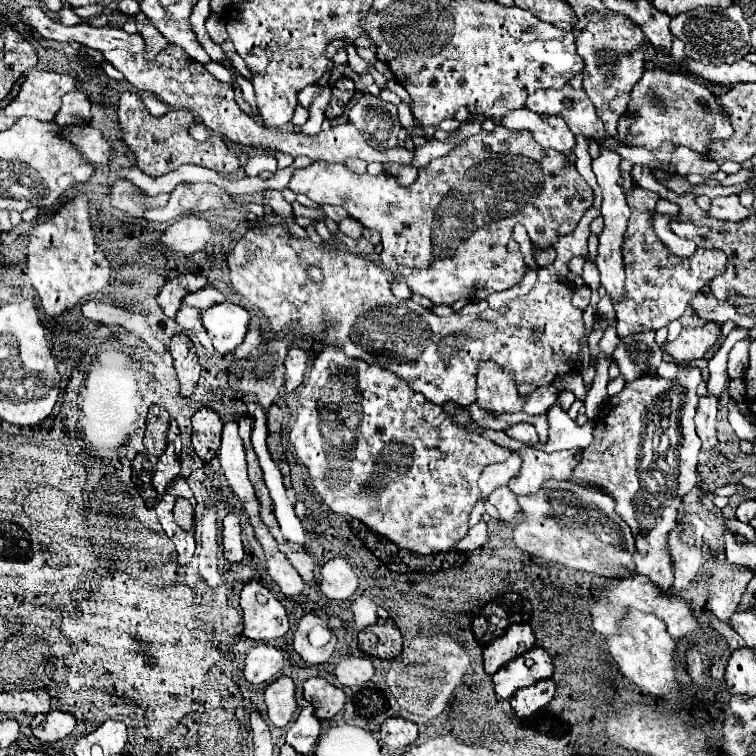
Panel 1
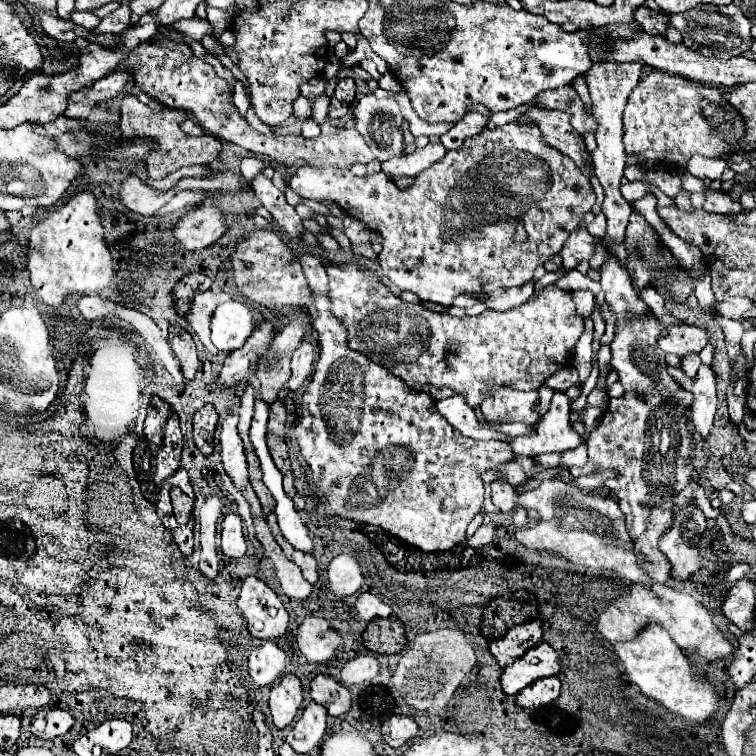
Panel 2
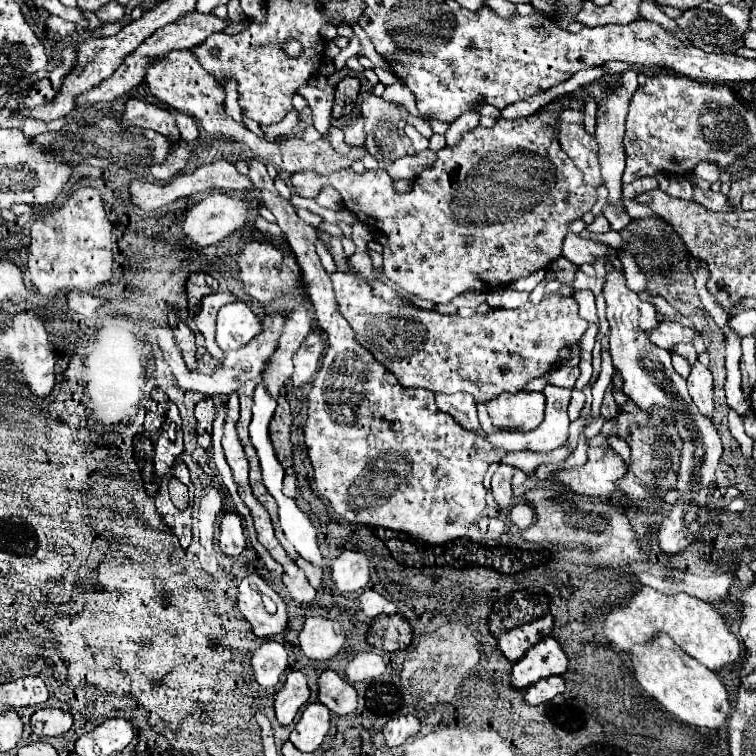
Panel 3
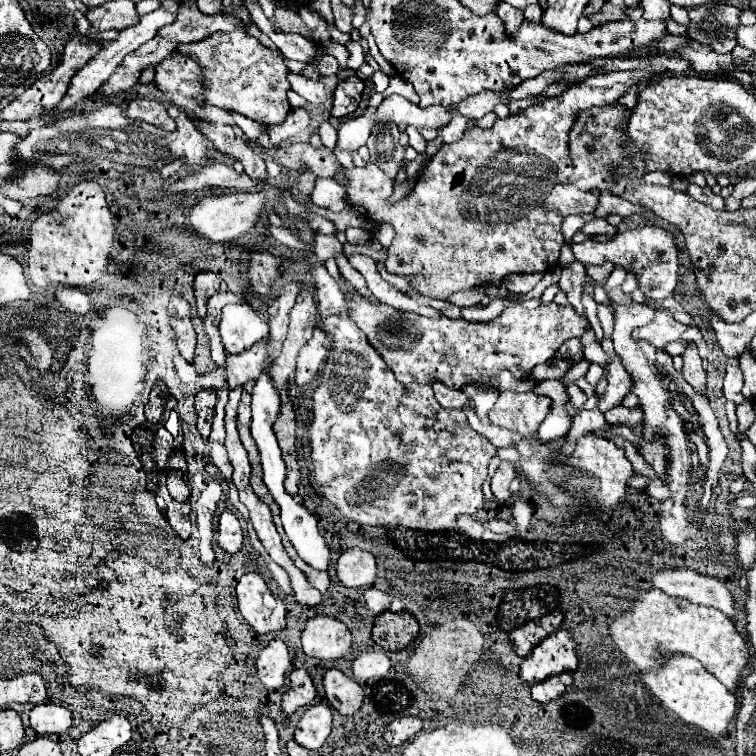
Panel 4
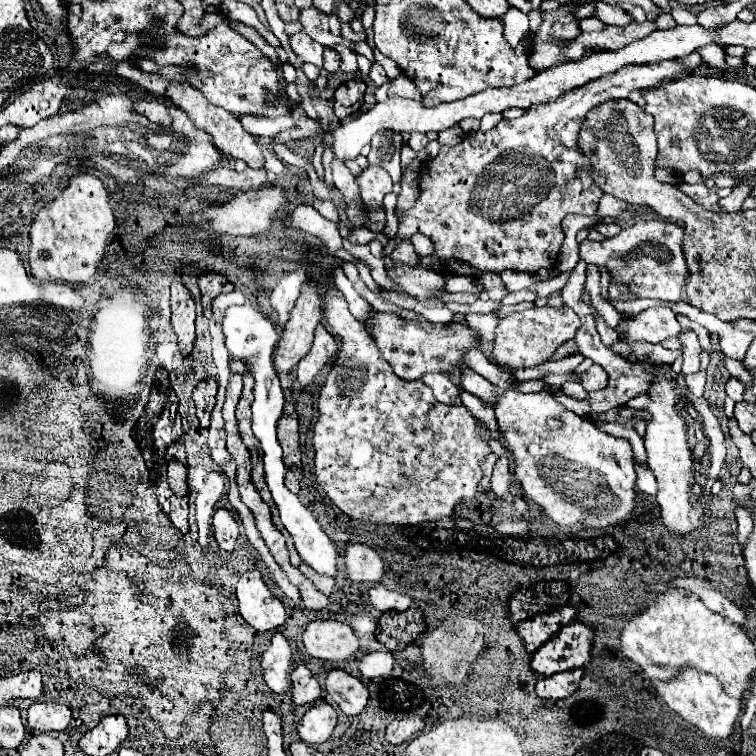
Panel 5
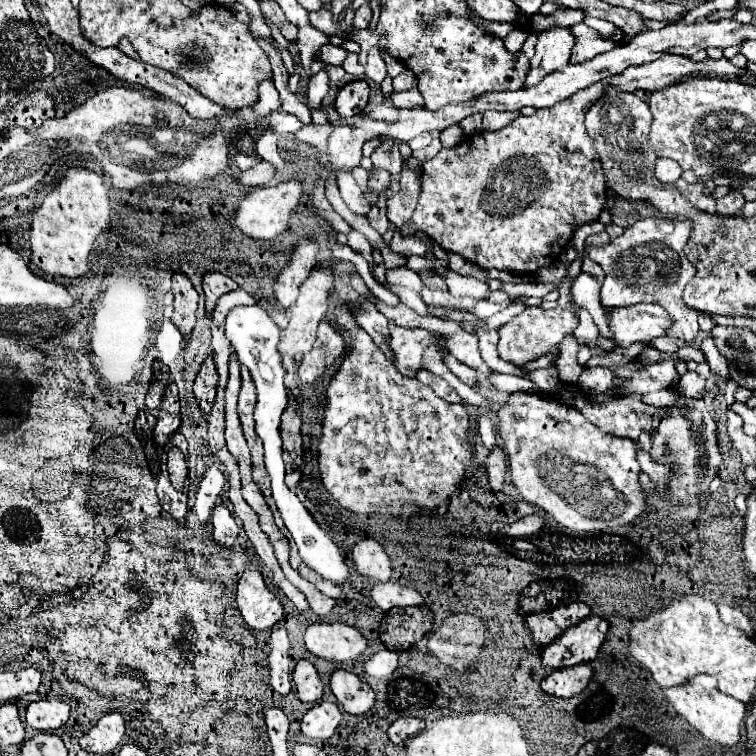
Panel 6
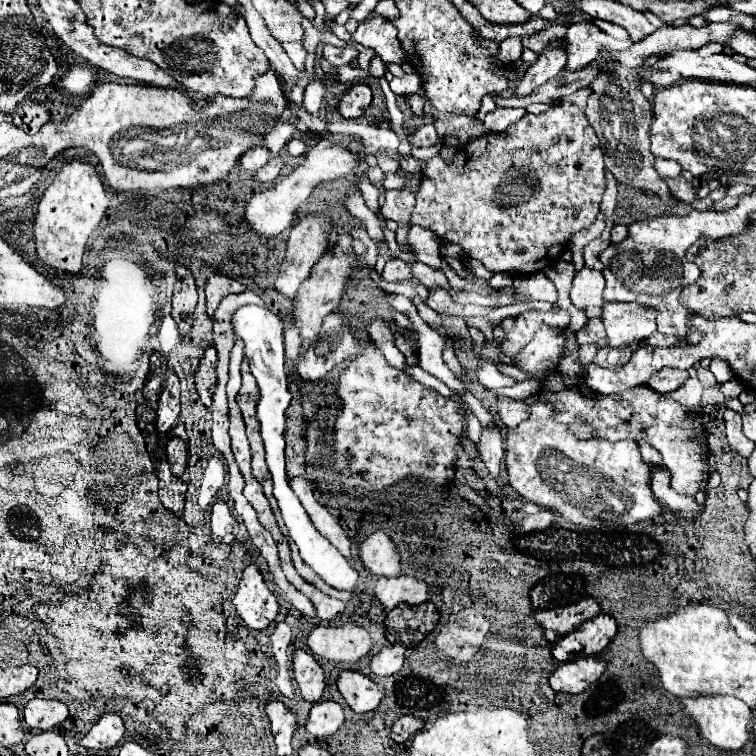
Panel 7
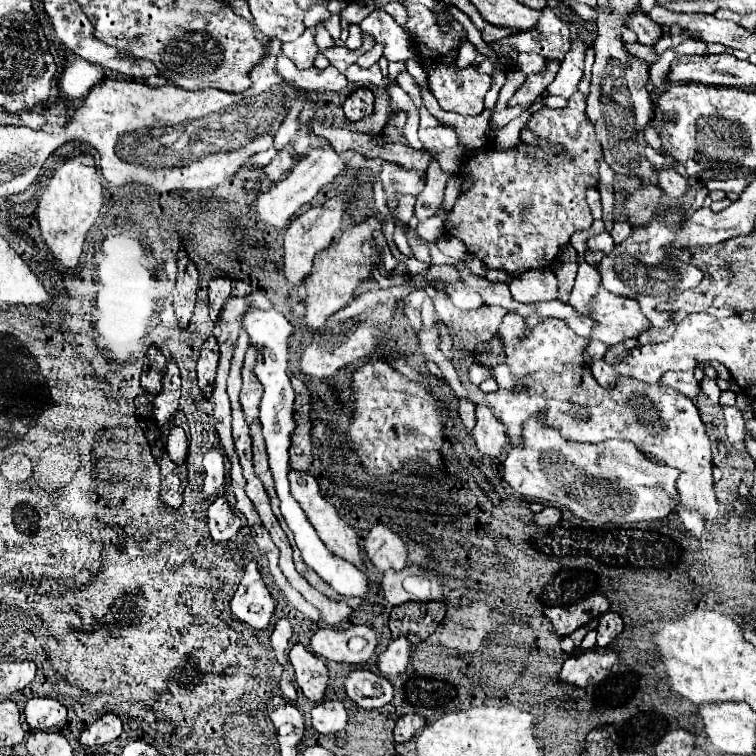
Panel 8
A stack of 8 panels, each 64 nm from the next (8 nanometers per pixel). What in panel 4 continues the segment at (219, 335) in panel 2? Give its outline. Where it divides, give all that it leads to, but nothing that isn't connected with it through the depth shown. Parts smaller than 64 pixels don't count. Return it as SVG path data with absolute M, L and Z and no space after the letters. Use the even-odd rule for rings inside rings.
M246 302L228 304L226 308L222 308L218 330L222 344L230 354L238 354L252 344L268 338L268 322L262 320Z

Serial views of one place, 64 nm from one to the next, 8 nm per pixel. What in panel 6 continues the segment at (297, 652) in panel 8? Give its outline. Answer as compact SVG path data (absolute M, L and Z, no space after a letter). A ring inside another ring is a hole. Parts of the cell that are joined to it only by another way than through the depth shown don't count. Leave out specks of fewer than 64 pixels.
M300 660L294 668L292 682L300 702L318 702L322 698L322 680L308 660Z

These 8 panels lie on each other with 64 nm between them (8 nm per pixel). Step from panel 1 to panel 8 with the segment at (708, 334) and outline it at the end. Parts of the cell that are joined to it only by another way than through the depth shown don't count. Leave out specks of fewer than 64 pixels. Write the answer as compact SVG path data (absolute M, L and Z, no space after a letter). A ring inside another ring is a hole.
M600 288L592 298L592 308L594 312L590 316L598 322L592 330L592 338L608 346L614 346L626 338L638 338L642 332L652 328L636 300L616 296L604 288Z

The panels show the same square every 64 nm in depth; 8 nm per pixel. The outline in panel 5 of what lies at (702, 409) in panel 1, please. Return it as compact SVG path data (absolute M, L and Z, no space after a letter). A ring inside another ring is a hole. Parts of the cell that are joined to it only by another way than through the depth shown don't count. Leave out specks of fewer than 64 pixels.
M684 330L680 332L678 340L682 342L682 356L684 356L684 364L682 364L682 374L696 374L700 370L700 342L698 336L692 330Z

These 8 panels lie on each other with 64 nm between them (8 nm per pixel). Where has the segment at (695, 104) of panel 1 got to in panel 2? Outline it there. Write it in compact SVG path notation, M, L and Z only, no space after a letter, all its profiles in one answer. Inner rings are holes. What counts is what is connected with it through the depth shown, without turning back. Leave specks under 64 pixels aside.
M658 70L648 72L638 82L638 88L630 94L622 122L626 152L640 154L640 166L644 168L652 168L656 160L670 160L676 166L684 166L690 154L726 158L730 144L744 136L742 116L718 88Z

